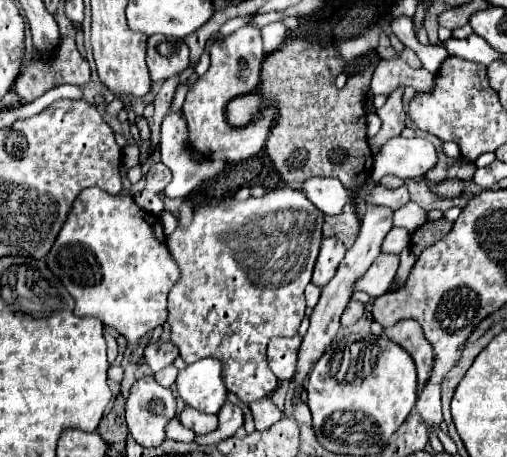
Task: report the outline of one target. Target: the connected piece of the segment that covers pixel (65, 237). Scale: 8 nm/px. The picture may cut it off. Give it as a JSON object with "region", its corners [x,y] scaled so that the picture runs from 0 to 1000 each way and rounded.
{"region":[[[197,411],[162,416],[99,556],[91,560],[91,578],[146,652],[146,687],[197,696],[205,713],[241,731],[252,757],[272,753],[288,726],[300,726],[308,713],[327,705],[327,648],[355,604],[355,591],[327,538],[316,477],[308,468],[288,468],[288,460],[280,460],[249,416],[233,429],[217,429]]]}

